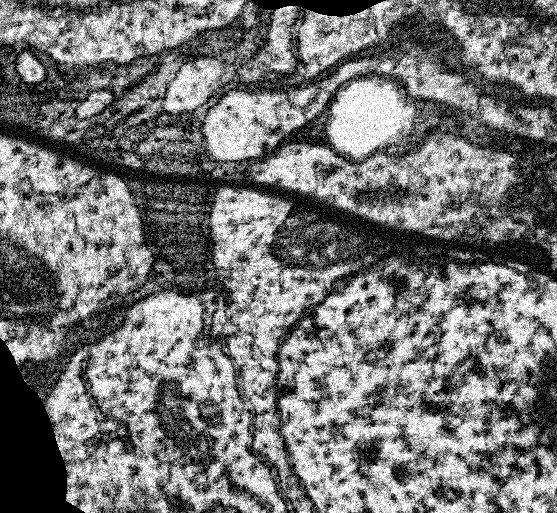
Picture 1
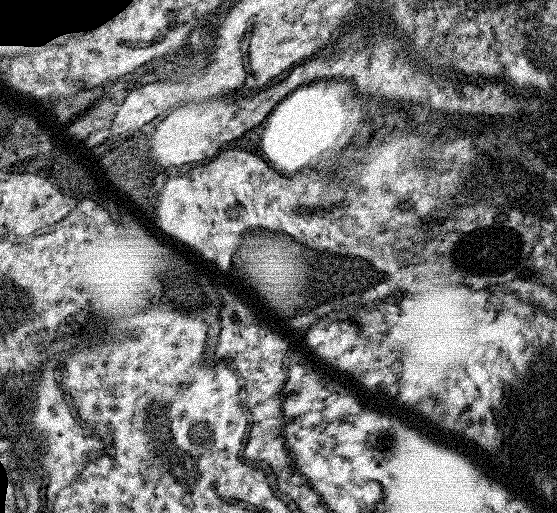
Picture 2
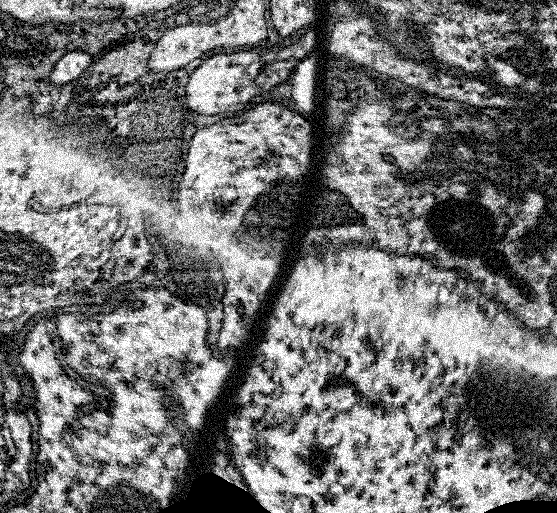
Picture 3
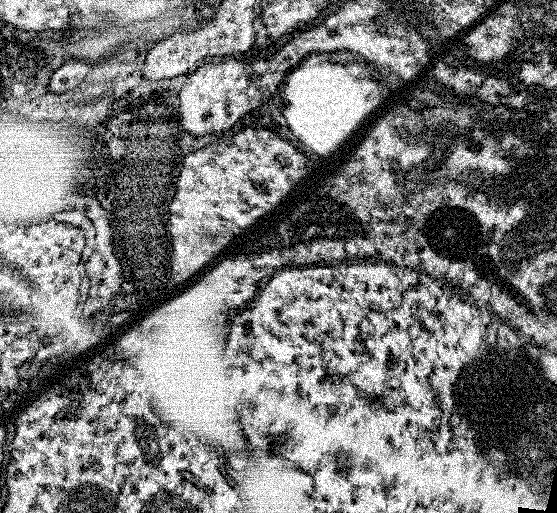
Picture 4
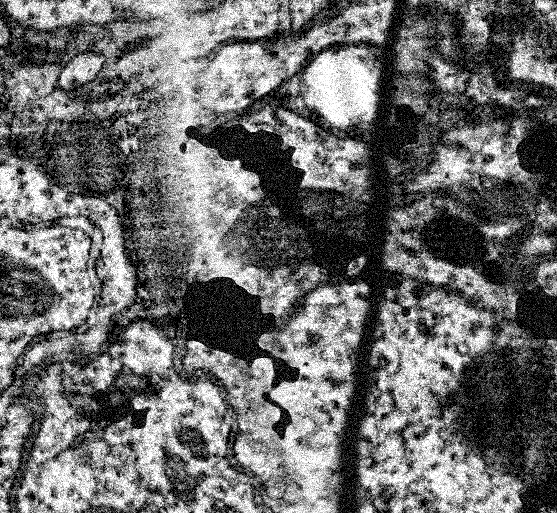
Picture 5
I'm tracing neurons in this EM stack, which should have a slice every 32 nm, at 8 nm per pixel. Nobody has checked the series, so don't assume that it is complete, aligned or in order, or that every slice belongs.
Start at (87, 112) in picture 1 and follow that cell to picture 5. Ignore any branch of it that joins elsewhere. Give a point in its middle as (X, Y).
(82, 70)

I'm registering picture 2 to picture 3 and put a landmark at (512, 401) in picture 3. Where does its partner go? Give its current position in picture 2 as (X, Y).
(545, 435)

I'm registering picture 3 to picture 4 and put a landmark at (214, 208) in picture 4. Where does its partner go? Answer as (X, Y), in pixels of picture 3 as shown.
(226, 178)

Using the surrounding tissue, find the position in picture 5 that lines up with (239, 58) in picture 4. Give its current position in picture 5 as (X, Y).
(263, 43)

